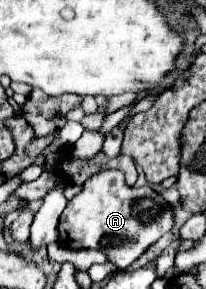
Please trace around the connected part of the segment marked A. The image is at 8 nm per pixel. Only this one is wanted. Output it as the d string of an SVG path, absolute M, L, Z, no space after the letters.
M105 169L85 181L83 191L75 195L59 219L59 245L67 249L99 249L119 269L133 265L145 249L149 249L161 235L171 231L173 211L165 199L149 185L129 187L123 173Z

